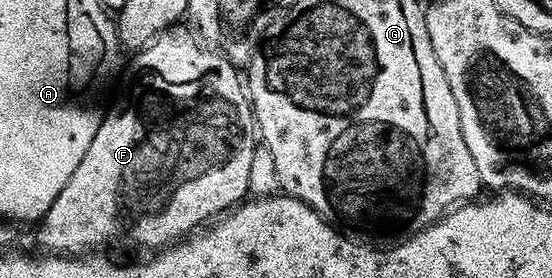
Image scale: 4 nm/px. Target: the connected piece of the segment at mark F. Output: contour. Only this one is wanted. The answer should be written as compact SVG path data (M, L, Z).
M182 26L167 27L145 47L133 52L134 60L127 65L126 72L122 75L122 88L119 89L114 104L105 108L102 123L96 129L96 137L92 137L92 145L88 145L88 153L84 153L80 165L76 165L76 173L72 173L72 177L68 177L68 181L59 186L58 196L50 202L50 208L37 224L38 243L42 246L39 248L50 253L82 253L87 249L102 249L105 243L114 243L117 239L127 239L128 242L139 243L142 247L162 249L189 236L199 225L247 198L250 191L251 155L256 146L256 124L243 76L239 68L237 71L230 64L228 56L201 47L194 40L195 32L189 26Z

